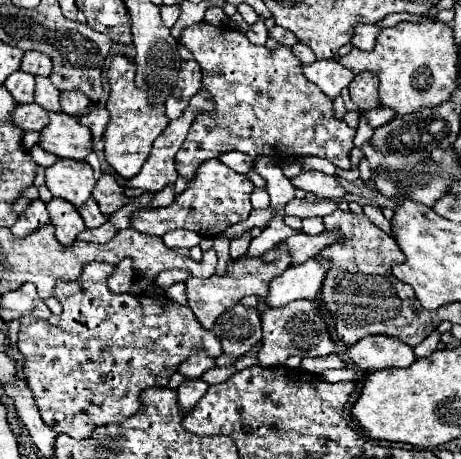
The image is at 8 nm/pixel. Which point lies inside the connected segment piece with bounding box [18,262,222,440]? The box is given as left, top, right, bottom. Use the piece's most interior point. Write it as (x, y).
(88, 370)

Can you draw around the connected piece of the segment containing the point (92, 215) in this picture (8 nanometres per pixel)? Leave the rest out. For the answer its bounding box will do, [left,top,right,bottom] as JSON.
[78,198,108,228]

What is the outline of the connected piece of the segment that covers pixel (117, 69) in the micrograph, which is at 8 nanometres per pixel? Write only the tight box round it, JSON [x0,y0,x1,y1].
[104,54,168,178]

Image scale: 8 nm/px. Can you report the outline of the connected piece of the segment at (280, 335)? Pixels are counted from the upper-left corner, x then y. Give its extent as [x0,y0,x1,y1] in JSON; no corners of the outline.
[258,296,336,366]

